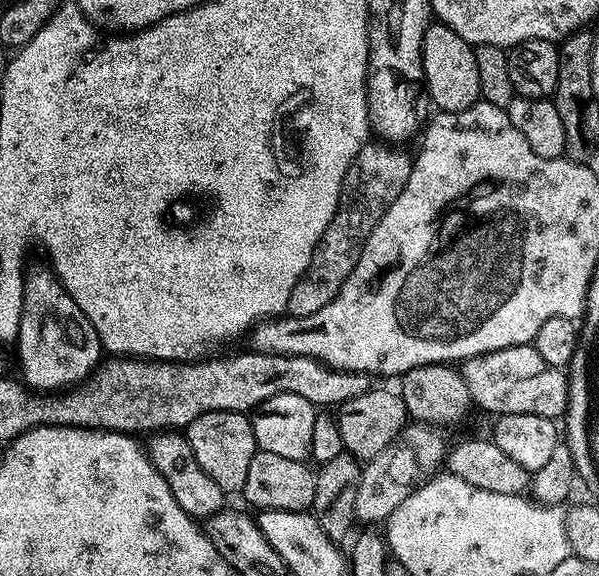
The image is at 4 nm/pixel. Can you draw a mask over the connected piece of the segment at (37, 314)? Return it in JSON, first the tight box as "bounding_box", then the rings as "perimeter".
{"bounding_box":[18,270,101,394],"perimeter":[[[45,270],[32,276],[30,273],[23,283],[18,344],[22,383],[39,394],[59,394],[75,388],[87,380],[101,363],[97,330],[93,330],[81,306],[73,302],[54,273]]]}

